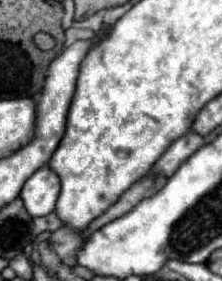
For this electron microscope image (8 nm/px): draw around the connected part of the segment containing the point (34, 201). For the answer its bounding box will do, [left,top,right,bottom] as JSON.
[20,167,60,217]

